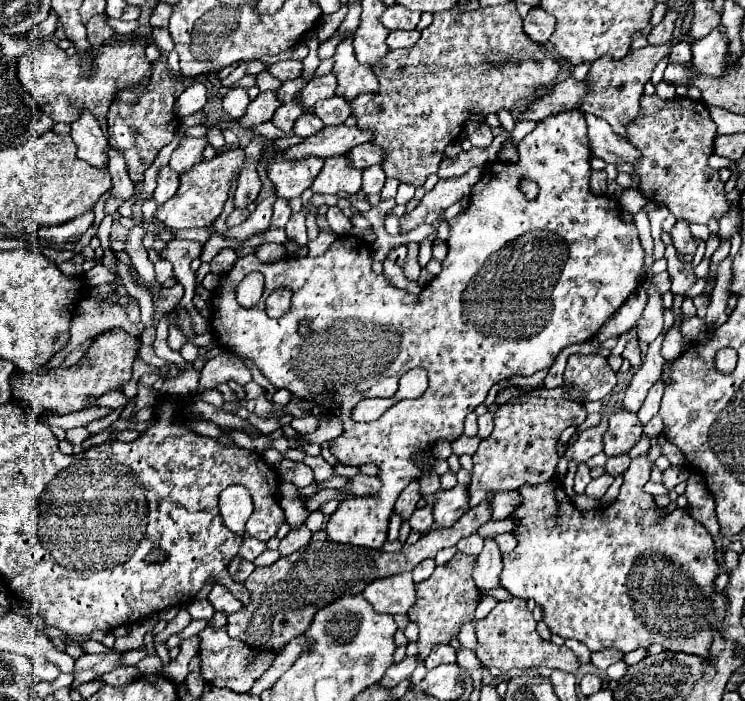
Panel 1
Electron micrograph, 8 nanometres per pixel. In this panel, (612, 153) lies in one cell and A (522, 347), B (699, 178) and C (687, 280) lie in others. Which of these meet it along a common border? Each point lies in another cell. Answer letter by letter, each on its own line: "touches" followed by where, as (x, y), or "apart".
A: touches (587, 135)
B: touches (634, 147)
C: apart

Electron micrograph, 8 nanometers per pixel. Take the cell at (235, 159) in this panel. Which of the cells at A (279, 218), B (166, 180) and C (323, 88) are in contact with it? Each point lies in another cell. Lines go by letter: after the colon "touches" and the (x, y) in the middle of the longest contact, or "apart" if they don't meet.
A: apart
B: touches (174, 194)
C: apart

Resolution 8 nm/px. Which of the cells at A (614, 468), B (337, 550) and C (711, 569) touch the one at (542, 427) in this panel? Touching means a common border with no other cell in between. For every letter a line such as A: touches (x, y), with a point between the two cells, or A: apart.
A: apart
B: touches (483, 501)
C: touches (534, 484)

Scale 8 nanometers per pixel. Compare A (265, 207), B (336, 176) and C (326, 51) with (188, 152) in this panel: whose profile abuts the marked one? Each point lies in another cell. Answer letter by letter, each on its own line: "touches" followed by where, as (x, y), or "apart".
A: apart
B: apart
C: apart

